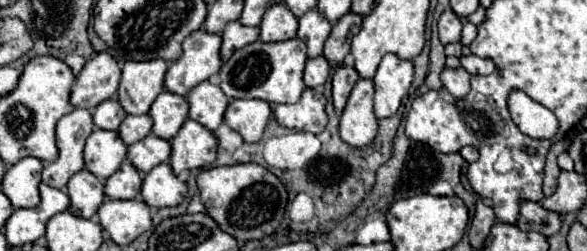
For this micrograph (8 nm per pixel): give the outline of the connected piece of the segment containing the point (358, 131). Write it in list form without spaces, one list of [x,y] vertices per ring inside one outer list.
[[[360,79],[352,89],[348,103],[340,115],[340,137],[350,147],[370,145],[378,133],[378,121],[372,109],[374,83]]]

